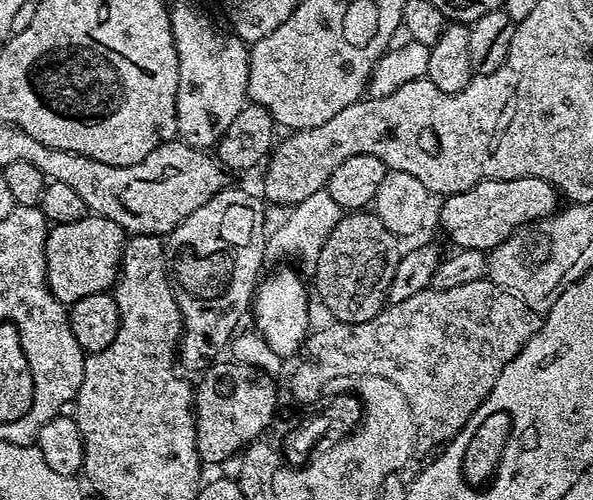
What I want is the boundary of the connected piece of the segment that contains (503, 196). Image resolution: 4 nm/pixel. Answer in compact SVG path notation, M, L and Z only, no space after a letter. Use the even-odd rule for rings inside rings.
M512 178L485 180L468 190L445 197L441 203L442 209L437 209L436 220L438 216L447 238L454 243L453 247L489 253L516 229L551 216L559 207L560 196L551 184L544 182L544 178Z

